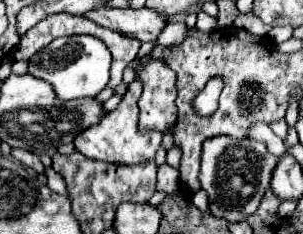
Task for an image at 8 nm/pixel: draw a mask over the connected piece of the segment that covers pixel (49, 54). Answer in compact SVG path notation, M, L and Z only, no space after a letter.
M73 35L51 41L47 47L37 51L27 63L29 63L29 75L47 81L53 87L57 99L69 101L81 97L95 97L101 93L101 89L105 89L109 81L111 55L105 43L101 43L97 37Z

